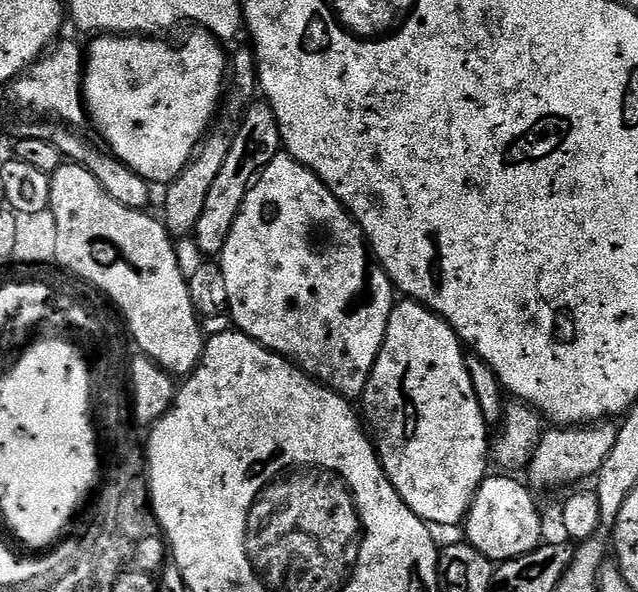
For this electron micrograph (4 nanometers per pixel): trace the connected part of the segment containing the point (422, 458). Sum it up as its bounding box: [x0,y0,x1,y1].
[361,299,489,527]

